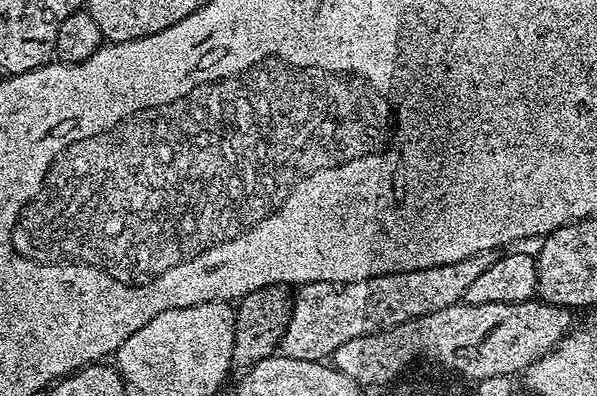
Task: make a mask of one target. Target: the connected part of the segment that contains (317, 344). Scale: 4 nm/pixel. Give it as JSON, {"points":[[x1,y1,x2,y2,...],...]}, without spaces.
{"points":[[484,251,451,265,375,275,337,286,332,283,302,283,292,296,293,308,281,338,280,354,299,361,325,361,335,349,339,349,339,345,343,345,343,341,355,341,357,337,374,335,387,327,447,309,462,302,467,285,472,285,497,257,496,251]]}

